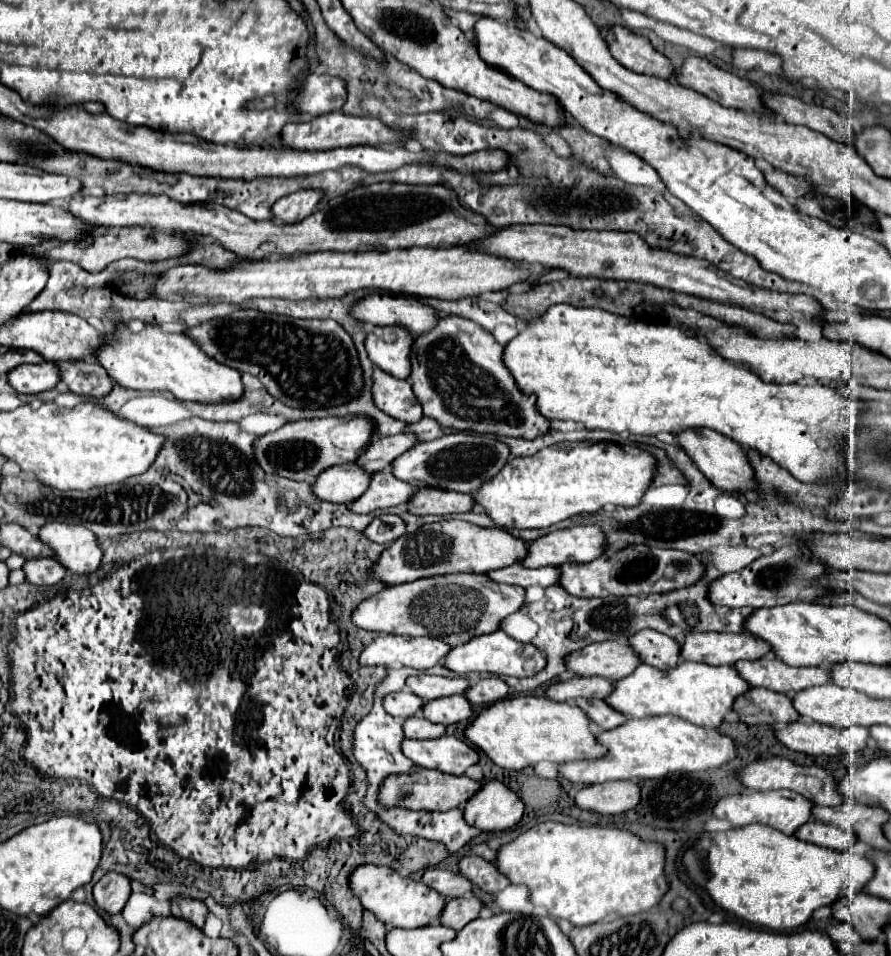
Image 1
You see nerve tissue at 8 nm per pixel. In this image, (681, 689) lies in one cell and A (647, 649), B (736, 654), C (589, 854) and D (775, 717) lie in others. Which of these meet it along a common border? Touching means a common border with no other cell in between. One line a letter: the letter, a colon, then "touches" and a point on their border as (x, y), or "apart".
A: touches (661, 668)
B: touches (707, 662)
C: apart
D: touches (738, 697)

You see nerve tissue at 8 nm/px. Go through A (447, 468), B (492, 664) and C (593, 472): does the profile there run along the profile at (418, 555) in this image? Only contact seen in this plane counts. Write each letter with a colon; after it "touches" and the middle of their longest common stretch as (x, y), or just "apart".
A: apart
B: apart
C: touches (502, 528)

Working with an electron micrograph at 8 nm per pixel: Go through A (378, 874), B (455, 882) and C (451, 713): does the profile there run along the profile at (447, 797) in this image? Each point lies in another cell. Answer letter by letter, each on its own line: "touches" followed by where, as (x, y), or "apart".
A: apart
B: apart
C: apart

